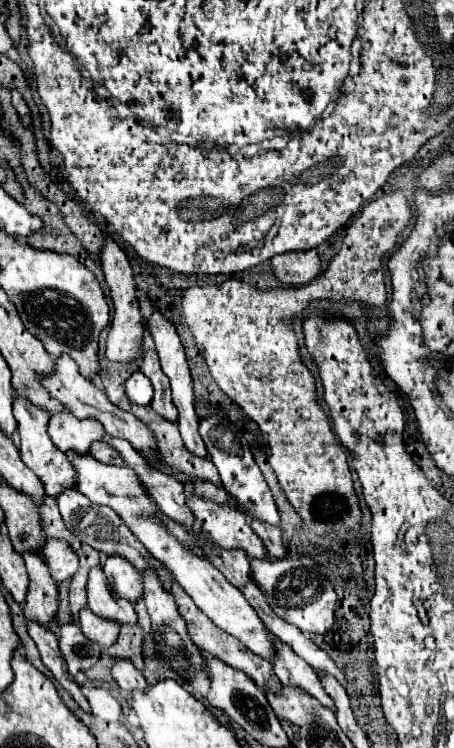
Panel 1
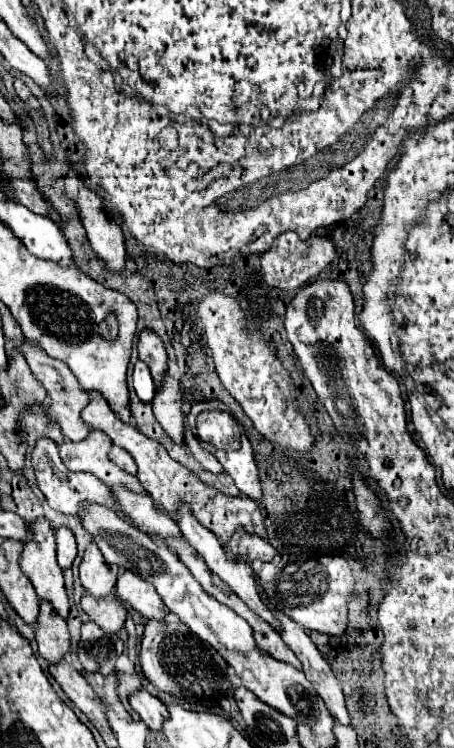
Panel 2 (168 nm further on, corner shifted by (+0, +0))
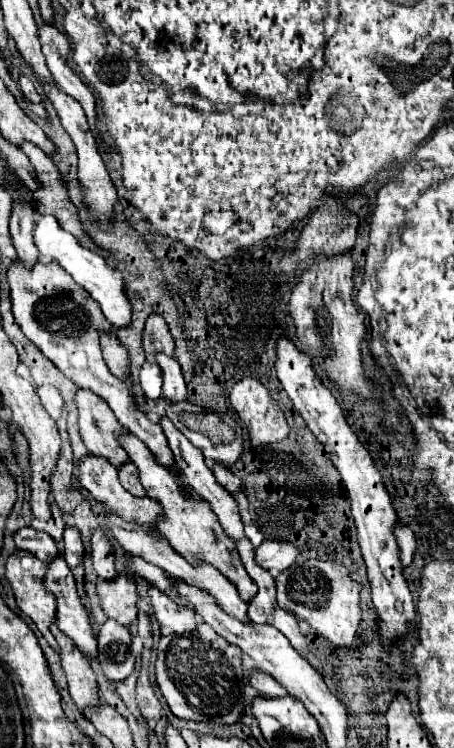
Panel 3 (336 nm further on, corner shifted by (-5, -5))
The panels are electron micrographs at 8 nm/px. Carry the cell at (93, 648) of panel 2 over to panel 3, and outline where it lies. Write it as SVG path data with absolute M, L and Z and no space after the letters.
M106 620L98 634L98 662L108 680L124 680L132 674L136 656L132 652L130 630L114 620Z

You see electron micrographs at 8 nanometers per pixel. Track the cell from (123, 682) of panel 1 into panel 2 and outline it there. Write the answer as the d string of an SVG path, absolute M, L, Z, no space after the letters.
M145 689L133 691L133 693L129 695L129 703L131 703L131 707L139 713L141 721L143 721L147 727L155 729L155 731L159 731L159 729L161 729L161 723L169 717L167 707L165 707L157 697L153 697L151 693L147 693Z

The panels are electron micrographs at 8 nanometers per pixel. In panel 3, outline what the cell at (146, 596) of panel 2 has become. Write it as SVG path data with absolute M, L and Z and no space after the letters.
M158 588L148 590L148 600L154 608L154 616L160 622L164 634L186 634L194 630L194 626L198 624L196 612L190 610L190 606L182 606L180 602L174 602Z

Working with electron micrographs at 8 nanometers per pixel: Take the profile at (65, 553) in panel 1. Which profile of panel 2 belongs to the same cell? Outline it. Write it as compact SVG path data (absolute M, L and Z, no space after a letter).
M61 527L55 531L55 541L57 541L57 563L61 569L69 569L77 557L77 543L73 533L67 527Z

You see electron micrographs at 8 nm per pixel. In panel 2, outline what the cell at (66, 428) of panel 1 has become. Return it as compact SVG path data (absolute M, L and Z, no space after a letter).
M91 429L87 439L77 443L65 441L63 445L59 445L59 455L71 471L89 471L99 477L105 485L125 485L131 491L141 493L143 487L139 485L139 479L121 471L109 461L109 449L111 439L99 429Z

